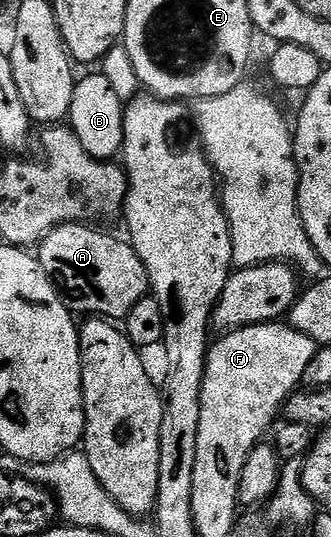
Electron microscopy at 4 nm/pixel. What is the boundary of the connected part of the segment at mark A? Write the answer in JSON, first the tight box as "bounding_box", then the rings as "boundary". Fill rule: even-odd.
{"bounding_box":[35,222,150,322],"boundary":[[[85,222],[61,224],[57,228],[52,228],[42,238],[35,255],[40,260],[45,273],[48,274],[53,287],[61,295],[61,301],[68,306],[70,312],[74,314],[82,312],[82,317],[85,318],[104,318],[121,322],[127,314],[131,314],[131,306],[135,306],[135,302],[150,295],[149,275],[139,254],[135,254],[132,244],[124,239],[116,240],[105,232],[96,232],[93,228],[96,227]]]}

